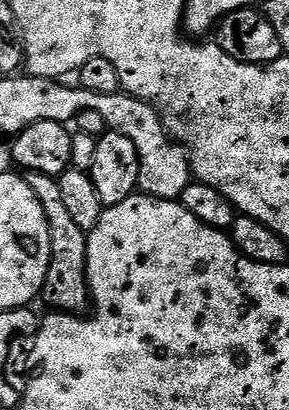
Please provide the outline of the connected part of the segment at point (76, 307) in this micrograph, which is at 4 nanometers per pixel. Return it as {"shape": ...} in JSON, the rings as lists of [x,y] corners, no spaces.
{"shape":[[[28,173],[26,180],[46,211],[46,219],[50,223],[52,236],[52,262],[44,280],[43,300],[48,300],[53,310],[65,315],[83,314],[87,310],[84,308],[89,308],[90,305],[88,234],[82,231],[82,227],[78,227],[78,223],[74,223],[74,215],[70,215],[68,205],[64,201],[64,192],[57,178],[47,177],[41,173]]]}

